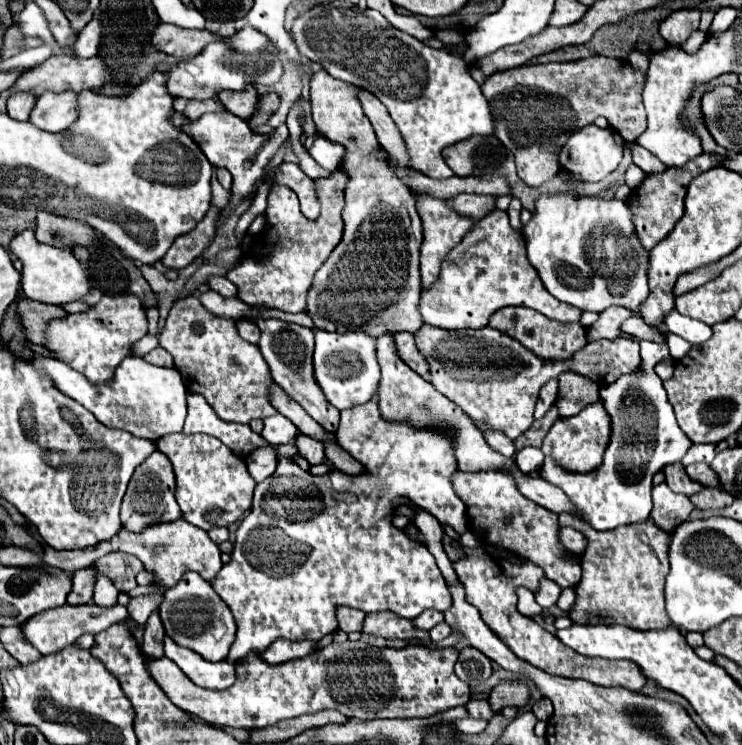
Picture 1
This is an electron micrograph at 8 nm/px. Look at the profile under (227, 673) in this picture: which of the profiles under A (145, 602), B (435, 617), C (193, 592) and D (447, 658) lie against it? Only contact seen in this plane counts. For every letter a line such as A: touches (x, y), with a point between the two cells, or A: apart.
A: apart
B: apart
C: touches (192, 650)
D: touches (195, 682)

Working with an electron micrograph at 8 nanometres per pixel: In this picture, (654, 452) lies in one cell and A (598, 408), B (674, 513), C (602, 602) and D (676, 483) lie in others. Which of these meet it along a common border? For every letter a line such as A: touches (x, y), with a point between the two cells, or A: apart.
A: touches (604, 453)
B: touches (651, 503)
C: touches (613, 528)
D: touches (671, 463)

